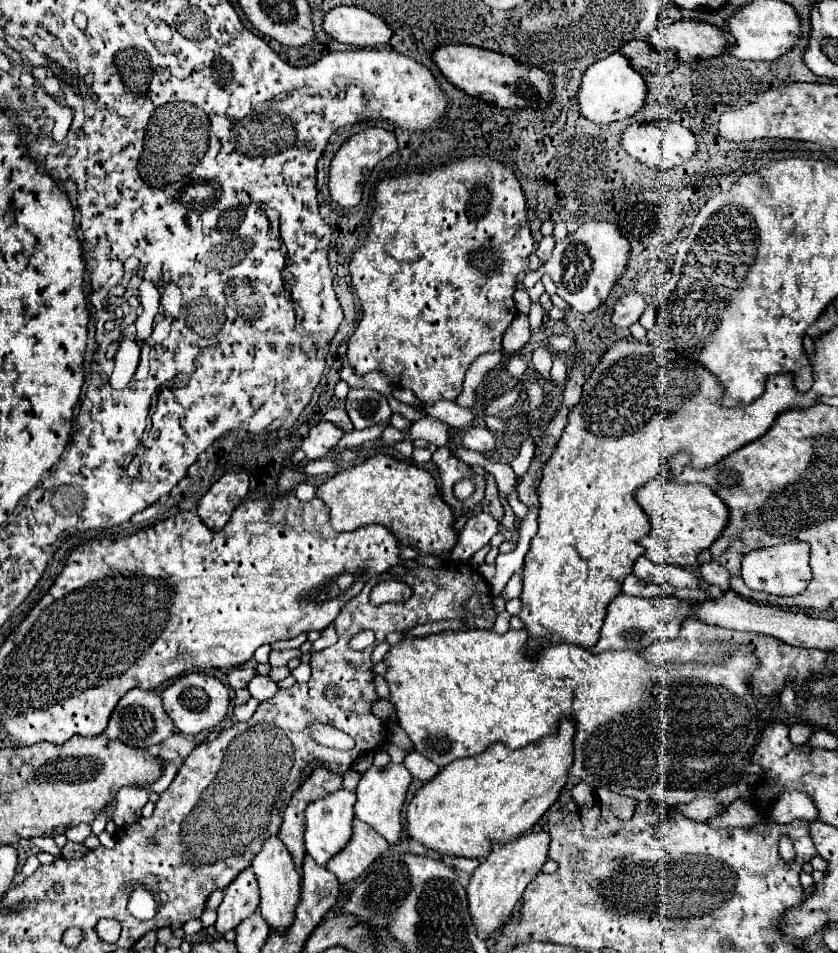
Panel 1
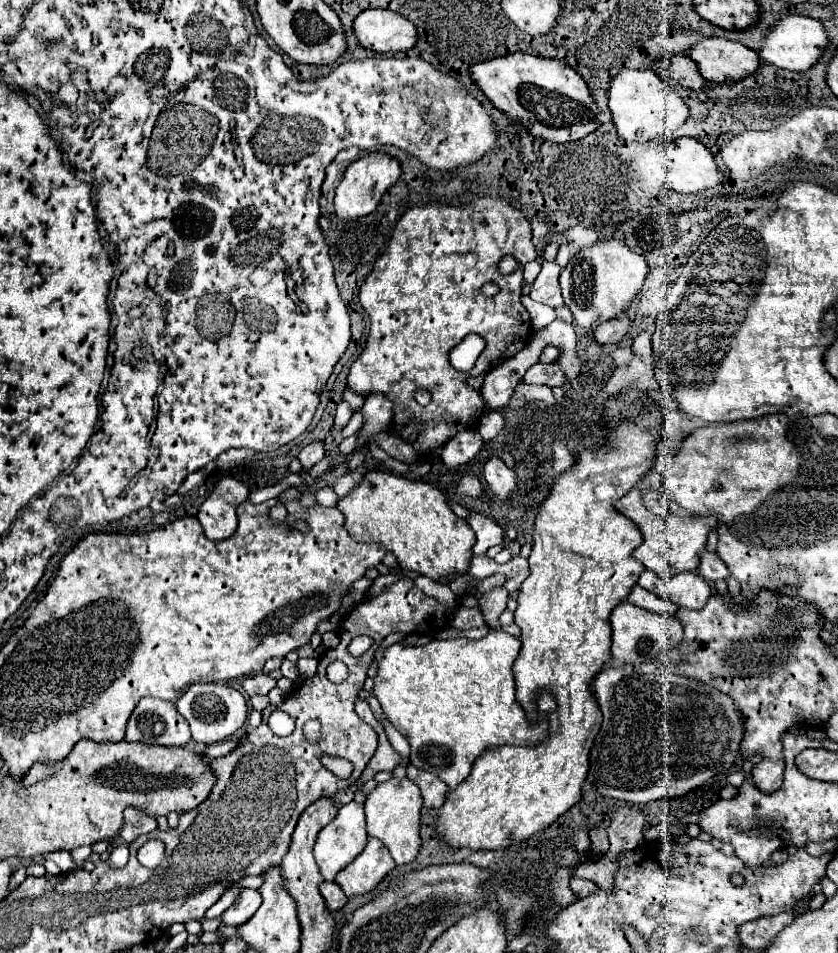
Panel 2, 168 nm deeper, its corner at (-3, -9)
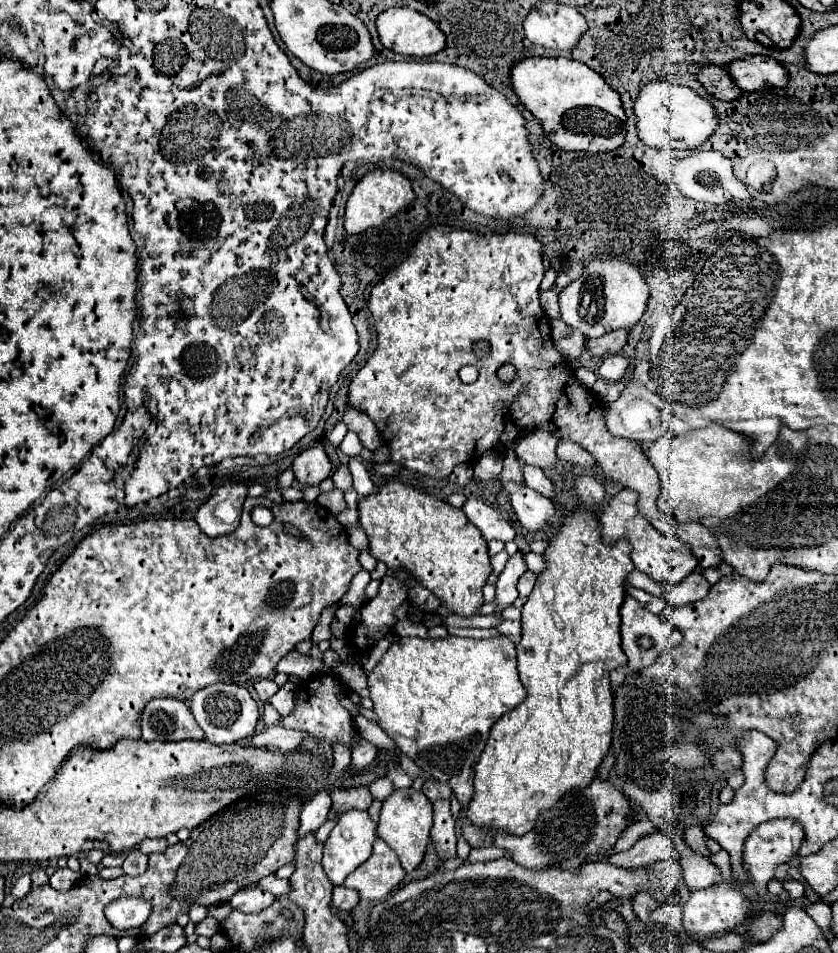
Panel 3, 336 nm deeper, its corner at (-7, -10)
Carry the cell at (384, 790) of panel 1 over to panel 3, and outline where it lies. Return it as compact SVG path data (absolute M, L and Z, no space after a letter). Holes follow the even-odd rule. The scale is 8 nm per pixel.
M401 789L385 799L383 809L381 809L381 821L377 825L377 835L397 853L403 869L411 873L423 861L427 843L429 843L431 825L433 825L431 801L419 791Z

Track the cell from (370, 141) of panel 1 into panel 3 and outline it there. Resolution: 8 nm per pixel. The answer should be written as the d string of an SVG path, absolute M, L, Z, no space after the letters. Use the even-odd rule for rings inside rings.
M375 169L369 171L353 189L347 209L345 209L345 231L347 235L359 235L367 231L369 227L383 225L387 219L391 219L397 211L407 207L415 199L415 193L411 189L411 183L407 177L403 177L399 171L393 169Z

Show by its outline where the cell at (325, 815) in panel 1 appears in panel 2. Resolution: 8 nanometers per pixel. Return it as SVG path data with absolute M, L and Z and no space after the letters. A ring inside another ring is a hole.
M349 802L343 804L337 812L337 816L317 834L317 842L315 842L315 860L317 866L323 874L323 878L327 882L335 880L335 874L339 870L343 870L355 856L361 854L361 850L367 844L367 832L365 832L365 814L363 814L363 806L359 806L357 802Z

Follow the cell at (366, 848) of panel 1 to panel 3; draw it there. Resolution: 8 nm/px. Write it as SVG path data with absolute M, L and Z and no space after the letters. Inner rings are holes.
M377 837L373 843L373 855L359 865L347 879L345 887L357 889L361 899L383 899L405 877L405 869L397 863L397 855Z

